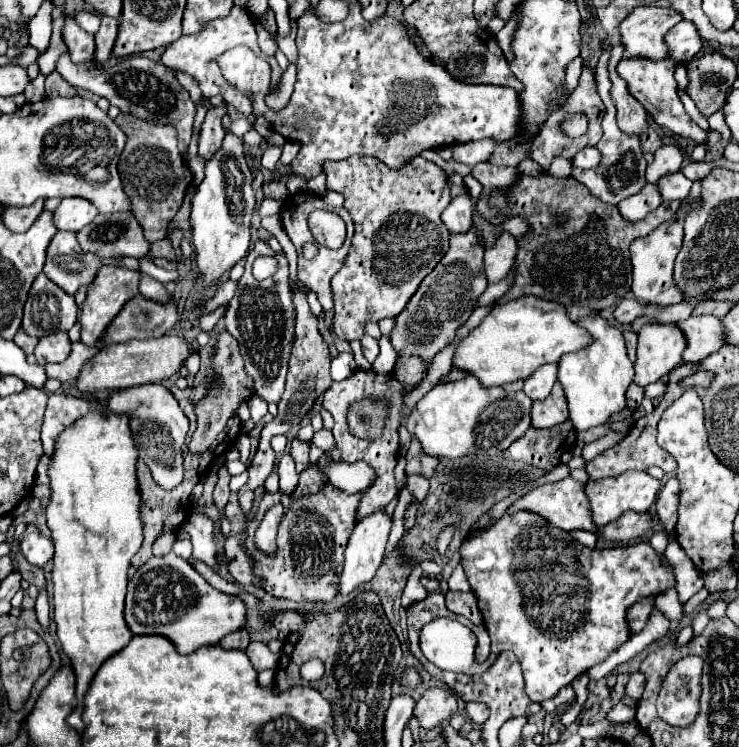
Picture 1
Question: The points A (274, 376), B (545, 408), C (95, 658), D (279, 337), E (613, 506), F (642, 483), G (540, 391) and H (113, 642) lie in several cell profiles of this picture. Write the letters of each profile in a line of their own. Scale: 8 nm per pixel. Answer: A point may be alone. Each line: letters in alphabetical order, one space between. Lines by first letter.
A D
B
C H
E F
G

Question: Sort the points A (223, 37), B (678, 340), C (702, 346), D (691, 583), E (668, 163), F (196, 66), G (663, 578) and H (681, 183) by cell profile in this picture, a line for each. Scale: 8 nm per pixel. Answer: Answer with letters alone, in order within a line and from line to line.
A F
B
C
D
E
G
H

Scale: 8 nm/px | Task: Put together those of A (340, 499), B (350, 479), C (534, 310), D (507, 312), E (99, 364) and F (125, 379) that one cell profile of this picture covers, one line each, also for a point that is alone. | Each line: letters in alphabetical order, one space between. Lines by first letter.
A
B
C D
E F

